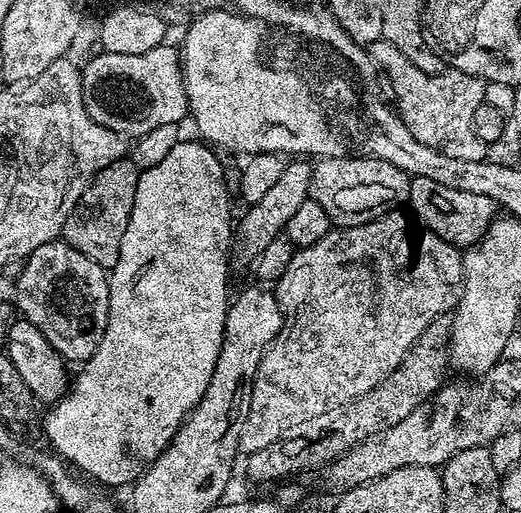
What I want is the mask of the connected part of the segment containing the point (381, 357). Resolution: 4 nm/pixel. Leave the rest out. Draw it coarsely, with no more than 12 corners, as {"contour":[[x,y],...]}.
{"contour":[[395,209],[295,250],[243,456],[341,412],[458,306]]}

